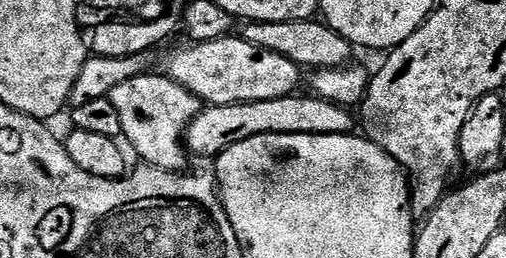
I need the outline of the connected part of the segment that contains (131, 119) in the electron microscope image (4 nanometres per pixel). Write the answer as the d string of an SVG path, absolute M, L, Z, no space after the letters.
M151 72L124 80L124 84L112 88L109 100L120 116L122 138L130 141L129 149L134 149L145 165L171 172L187 169L186 129L194 123L200 109L199 98L187 86L181 86L169 76L161 78L157 72Z

